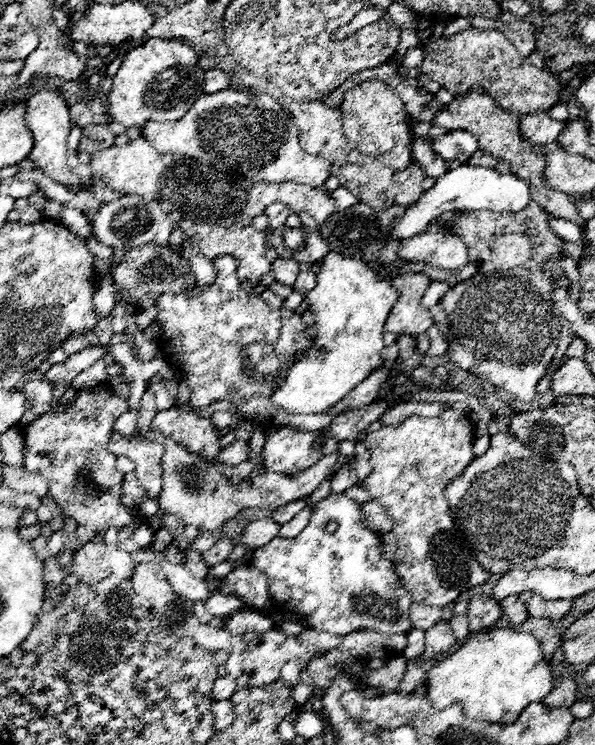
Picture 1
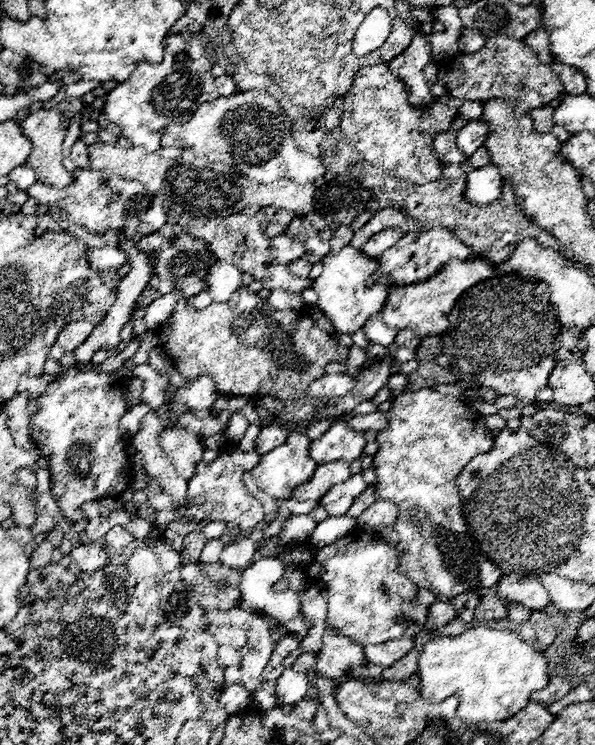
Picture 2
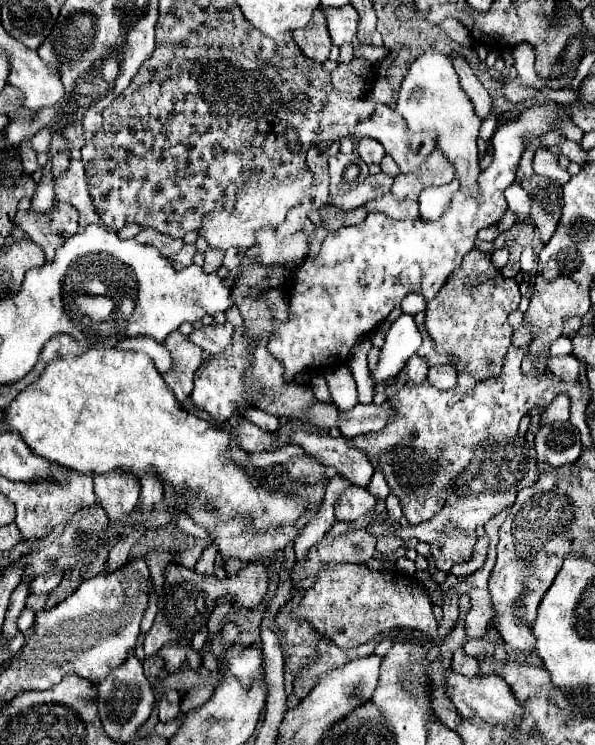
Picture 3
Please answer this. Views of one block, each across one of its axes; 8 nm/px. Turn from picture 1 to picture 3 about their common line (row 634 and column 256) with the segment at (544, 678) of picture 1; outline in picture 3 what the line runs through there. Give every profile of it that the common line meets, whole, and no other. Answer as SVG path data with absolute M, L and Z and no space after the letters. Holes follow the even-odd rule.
M92 346L90 350L86 350L86 352L84 352L82 356L78 356L78 358L70 358L70 356L66 356L66 358L54 358L54 360L46 366L44 374L42 374L34 384L30 384L22 394L18 394L18 398L10 404L10 410L8 410L8 408L4 410L4 420L6 420L6 426L8 426L10 430L18 430L18 432L20 432L20 436L26 440L26 444L30 446L30 450L32 450L34 454L38 454L38 456L42 456L42 458L46 458L46 460L54 460L54 462L58 462L60 466L72 468L72 470L76 470L76 472L80 472L80 474L106 474L106 472L122 470L122 472L132 474L136 480L140 480L142 476L146 476L146 474L150 472L150 468L152 468L154 474L156 474L164 484L172 484L174 490L182 492L182 488L184 488L186 492L190 492L190 496L198 496L198 494L200 494L200 498L198 498L200 504L202 504L202 500L204 500L204 504L208 504L208 506L214 510L214 514L216 514L218 520L230 520L232 516L240 516L240 518L244 518L246 522L250 522L252 528L254 528L256 532L268 530L268 528L278 528L278 526L294 524L294 522L304 514L304 510L308 508L308 500L306 500L306 498L302 498L302 496L298 496L298 494L288 494L288 492L282 492L282 490L272 492L270 488L262 486L262 480L260 480L256 474L250 476L250 472L248 472L246 468L242 468L242 466L234 464L232 460L228 460L226 450L228 450L228 446L230 446L230 434L228 434L224 428L212 426L212 424L208 424L206 420L202 420L202 418L198 418L198 416L186 412L186 410L178 404L178 400L174 398L174 394L170 392L170 388L166 388L166 382L164 382L162 376L158 374L154 362L152 362L146 354L142 354L142 352L122 352L122 350L118 350L118 348Z

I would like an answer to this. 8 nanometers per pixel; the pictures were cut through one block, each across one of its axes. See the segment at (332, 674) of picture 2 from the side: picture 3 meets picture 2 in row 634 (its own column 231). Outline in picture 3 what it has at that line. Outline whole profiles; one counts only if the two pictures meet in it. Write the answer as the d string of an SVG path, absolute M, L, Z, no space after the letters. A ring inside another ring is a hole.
M224 322L224 324L210 324L196 328L190 334L190 340L208 354L218 354L232 342L232 334L234 326L230 322Z

